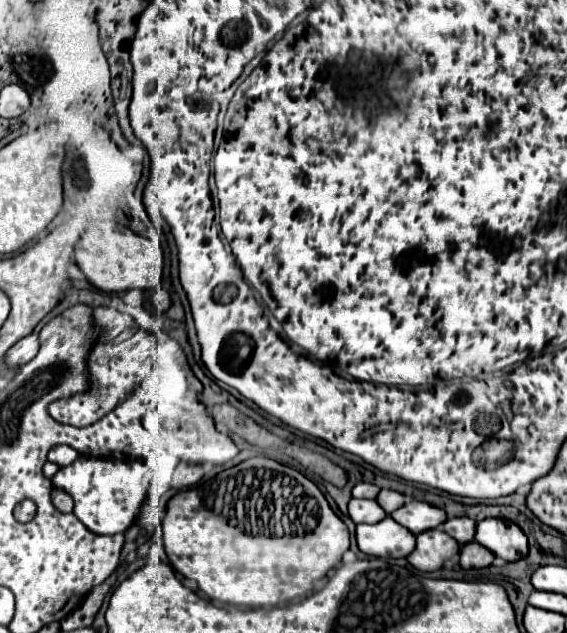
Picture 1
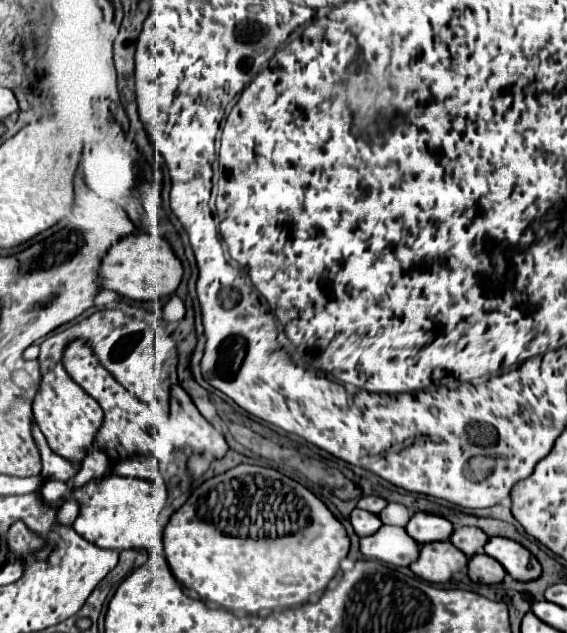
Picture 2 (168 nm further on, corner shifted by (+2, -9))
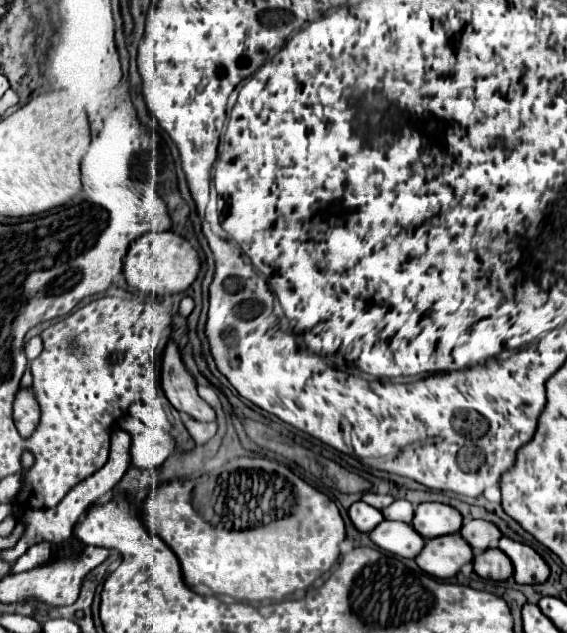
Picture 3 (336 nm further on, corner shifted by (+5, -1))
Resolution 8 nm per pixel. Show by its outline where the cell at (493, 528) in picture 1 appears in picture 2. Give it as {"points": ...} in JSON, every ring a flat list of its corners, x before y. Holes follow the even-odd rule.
{"points":[[495,536,485,544,485,554,493,556,519,582,531,582,541,576,539,560,519,542]]}

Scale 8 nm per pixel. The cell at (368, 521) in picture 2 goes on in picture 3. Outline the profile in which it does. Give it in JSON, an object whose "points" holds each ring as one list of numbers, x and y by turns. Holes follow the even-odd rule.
{"points":[[360,500,360,502,354,502,354,504,350,506,348,516,350,516,352,524,354,524,360,532,370,532,370,530,374,530,374,526,378,526,378,524,384,520,384,516,382,516,380,510,374,510,372,506,368,506,368,504,362,502,362,500]]}

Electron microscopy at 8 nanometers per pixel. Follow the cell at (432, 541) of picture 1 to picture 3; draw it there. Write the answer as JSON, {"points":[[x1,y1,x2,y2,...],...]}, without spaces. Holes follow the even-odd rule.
{"points":[[446,534,426,540,416,564,434,578,452,578,472,556,472,548,460,534]]}

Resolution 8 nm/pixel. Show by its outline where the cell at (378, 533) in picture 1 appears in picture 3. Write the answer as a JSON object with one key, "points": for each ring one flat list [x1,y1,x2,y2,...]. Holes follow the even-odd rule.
{"points":[[382,520,372,532,368,532,370,540,386,552,392,552,402,558,416,558,424,548,422,536,410,526,402,522]]}

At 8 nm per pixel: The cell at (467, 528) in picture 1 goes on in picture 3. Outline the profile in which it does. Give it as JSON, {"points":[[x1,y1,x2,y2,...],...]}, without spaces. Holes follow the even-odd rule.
{"points":[[468,520,468,522,464,522,462,528,460,528,460,534,474,548,474,552,496,546,498,538,502,536,500,530,492,522,486,522,486,520]]}

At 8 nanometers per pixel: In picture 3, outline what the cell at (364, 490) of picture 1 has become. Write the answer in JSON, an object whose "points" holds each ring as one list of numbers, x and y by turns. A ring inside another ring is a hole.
{"points":[[372,492,362,494,362,502,370,504,370,506,374,506,374,508,378,508,378,510,386,508,392,500,394,500,394,498,392,498,392,496,388,496,388,494,372,494]]}

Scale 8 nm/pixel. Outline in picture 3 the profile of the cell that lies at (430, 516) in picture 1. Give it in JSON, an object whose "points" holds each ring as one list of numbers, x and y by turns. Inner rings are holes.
{"points":[[428,502,416,508,410,524,422,538,436,538,450,532,458,532,462,526,462,516,452,506]]}

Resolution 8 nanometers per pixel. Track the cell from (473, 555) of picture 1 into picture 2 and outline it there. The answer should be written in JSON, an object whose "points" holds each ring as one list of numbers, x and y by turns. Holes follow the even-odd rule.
{"points":[[475,554,469,560,469,578,479,584,499,584,505,578,505,568,487,554]]}

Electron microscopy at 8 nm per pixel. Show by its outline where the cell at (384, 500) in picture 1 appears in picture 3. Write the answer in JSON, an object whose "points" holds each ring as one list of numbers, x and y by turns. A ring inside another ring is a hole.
{"points":[[394,500,386,510,382,510,386,520,400,520,400,522,410,522,414,516,414,506,408,500]]}

